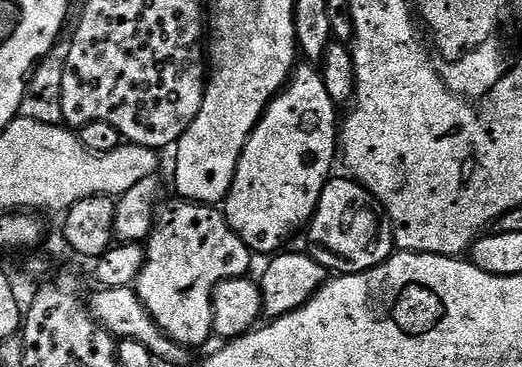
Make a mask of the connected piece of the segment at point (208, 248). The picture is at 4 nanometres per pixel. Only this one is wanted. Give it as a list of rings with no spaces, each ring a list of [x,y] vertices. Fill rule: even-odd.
[[[166,200],[158,208],[153,218],[153,230],[150,231],[147,244],[144,246],[145,262],[135,282],[137,297],[151,315],[151,319],[159,322],[165,336],[171,338],[172,341],[186,347],[205,345],[208,343],[209,337],[214,336],[213,292],[215,287],[227,279],[246,276],[250,272],[248,269],[252,267],[255,257],[245,246],[243,239],[239,239],[239,235],[235,235],[235,231],[231,231],[225,214],[220,208],[202,205],[199,201],[172,200]],[[177,301],[185,308],[185,313],[177,313]]]

